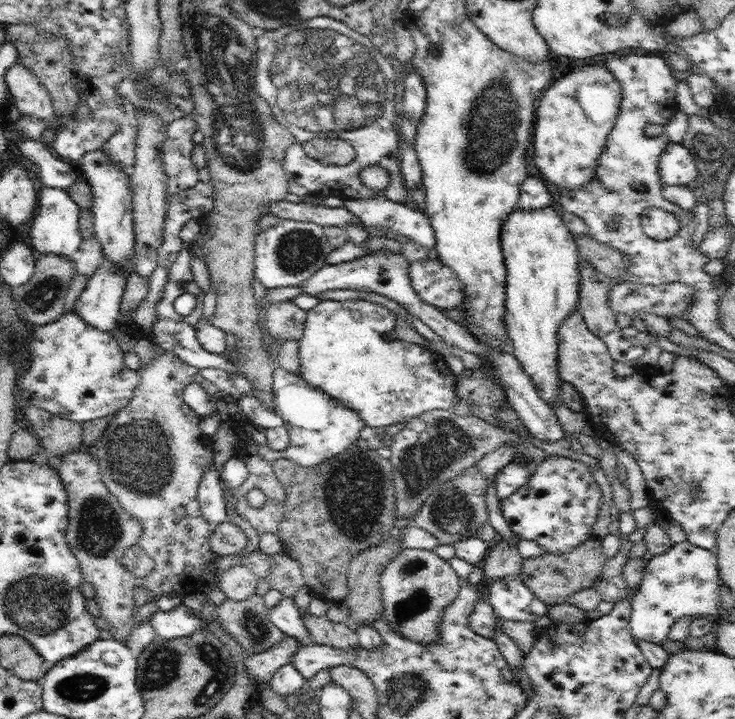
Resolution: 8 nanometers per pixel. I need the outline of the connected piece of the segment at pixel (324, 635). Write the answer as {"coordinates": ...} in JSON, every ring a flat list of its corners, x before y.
{"coordinates":[[309,610,306,611,307,614,303,615,301,613,301,616,303,616,303,621,305,622,305,628,312,635,312,642,346,651,362,647,354,628,348,623,331,622,325,616,317,618,310,615]]}

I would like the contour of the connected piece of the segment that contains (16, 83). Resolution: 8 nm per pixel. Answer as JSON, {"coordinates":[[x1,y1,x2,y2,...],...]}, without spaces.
{"coordinates":[[16,61,5,75,6,87,22,115,33,115,46,121,46,127,57,121,46,86,22,63]]}

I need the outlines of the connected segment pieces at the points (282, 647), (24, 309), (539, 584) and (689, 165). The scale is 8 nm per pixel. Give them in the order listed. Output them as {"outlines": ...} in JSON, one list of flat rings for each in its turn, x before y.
{"outlines":[[[286,636,280,642,269,648,265,653,246,655,246,669,250,679,260,688,270,682,274,673,285,664,290,663,296,648,300,648,300,641,294,636]],[[52,254,37,255,34,275,26,284,13,289,14,302,20,314,24,314,24,320,32,325,43,325,61,317,64,314,64,298,75,272,73,260]],[[588,538,569,552,556,552,551,554,546,551,536,558,524,558,521,573,518,578,546,607,550,608,563,603,582,590,593,588,600,582,603,565,607,561,601,541]],[[670,142,660,161,658,172,662,186,692,185,701,180,696,161,690,150,681,143]]]}

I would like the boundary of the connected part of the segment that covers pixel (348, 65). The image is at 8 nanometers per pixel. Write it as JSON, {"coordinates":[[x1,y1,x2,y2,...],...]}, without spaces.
{"coordinates":[[316,16,308,21,302,21,296,26,280,26,276,30,260,31,257,34,257,47,258,52,256,54,256,68,255,73,257,92,268,102,274,117,284,125,289,132,294,136,295,144,290,146,290,149,286,152,284,162,284,169,286,169,286,178,289,182,297,182,298,184,305,186,308,189,309,194,326,197,337,196,342,200,350,199,367,199,374,195,374,192,362,184,362,178,360,178,360,171,368,165,380,165,388,171,390,171,390,184,386,186,386,197,388,199,403,204,406,199,410,197,410,192,404,185,402,173,400,172,399,161,399,138,397,136,398,125,396,125,395,114,395,81,397,78,396,70,391,65,391,61,383,57,374,44,370,41,370,38,352,30,346,24,342,23,331,17]]}

